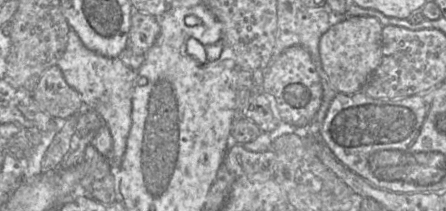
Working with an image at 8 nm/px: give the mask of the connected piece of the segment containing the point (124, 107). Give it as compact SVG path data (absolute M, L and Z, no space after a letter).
M72 28L68 33L65 51L56 65L66 83L79 93L83 104L96 110L104 124L98 131L89 132L87 138L80 139L78 149L68 152L58 168L69 169L80 163L86 146L91 145L107 157L114 176L114 172L120 168L131 127L131 100L136 71L125 65L120 57L108 58L86 48Z

